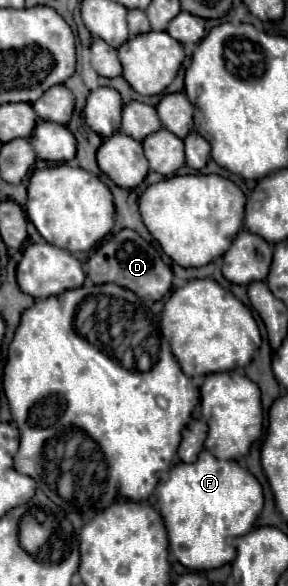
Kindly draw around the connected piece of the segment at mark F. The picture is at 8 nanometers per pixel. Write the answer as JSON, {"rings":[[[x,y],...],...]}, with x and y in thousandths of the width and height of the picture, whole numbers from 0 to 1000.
{"rings":[[[701,768],[674,792],[611,792],[576,819],[549,826],[549,867],[569,884],[590,942],[625,962],[674,973],[764,969],[813,956],[813,922],[868,908],[910,874],[910,829],[826,788],[757,785],[722,768]]]}

